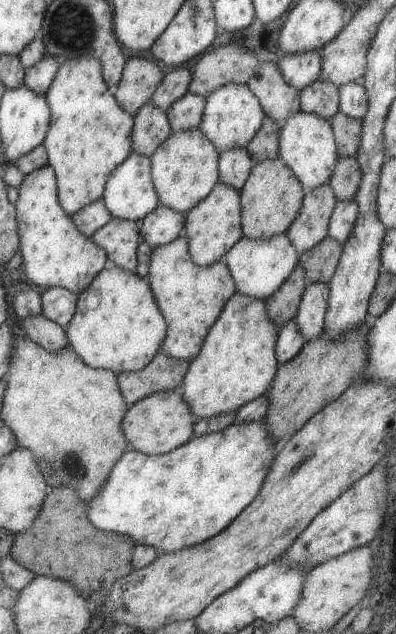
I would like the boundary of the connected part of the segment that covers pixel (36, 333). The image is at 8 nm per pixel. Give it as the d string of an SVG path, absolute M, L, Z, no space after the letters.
M43 314L23 319L23 328L27 332L26 336L48 352L58 354L70 348L65 327L46 318Z

